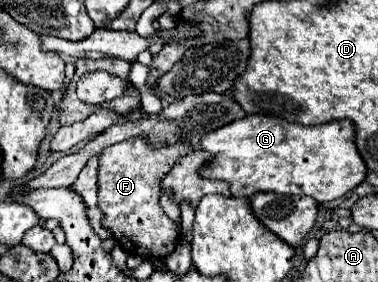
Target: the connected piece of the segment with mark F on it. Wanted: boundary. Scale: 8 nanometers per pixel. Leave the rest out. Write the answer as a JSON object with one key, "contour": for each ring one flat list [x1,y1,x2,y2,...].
{"contour":[[131,137,125,139,121,143,115,143,111,147,107,147,101,153,101,167,99,167,99,209,105,213,105,227,111,231,111,235,115,237,115,241,123,247,123,251,127,251,129,255,141,255,141,257,167,257,173,253,173,249,177,247,175,241,181,239,181,223,175,223,173,219,169,219,165,215,165,211,159,205,159,197,161,197,161,179,173,169,173,165,191,151,191,147,187,143,177,143,173,147,163,147,163,149,149,149,147,143,139,137]]}

